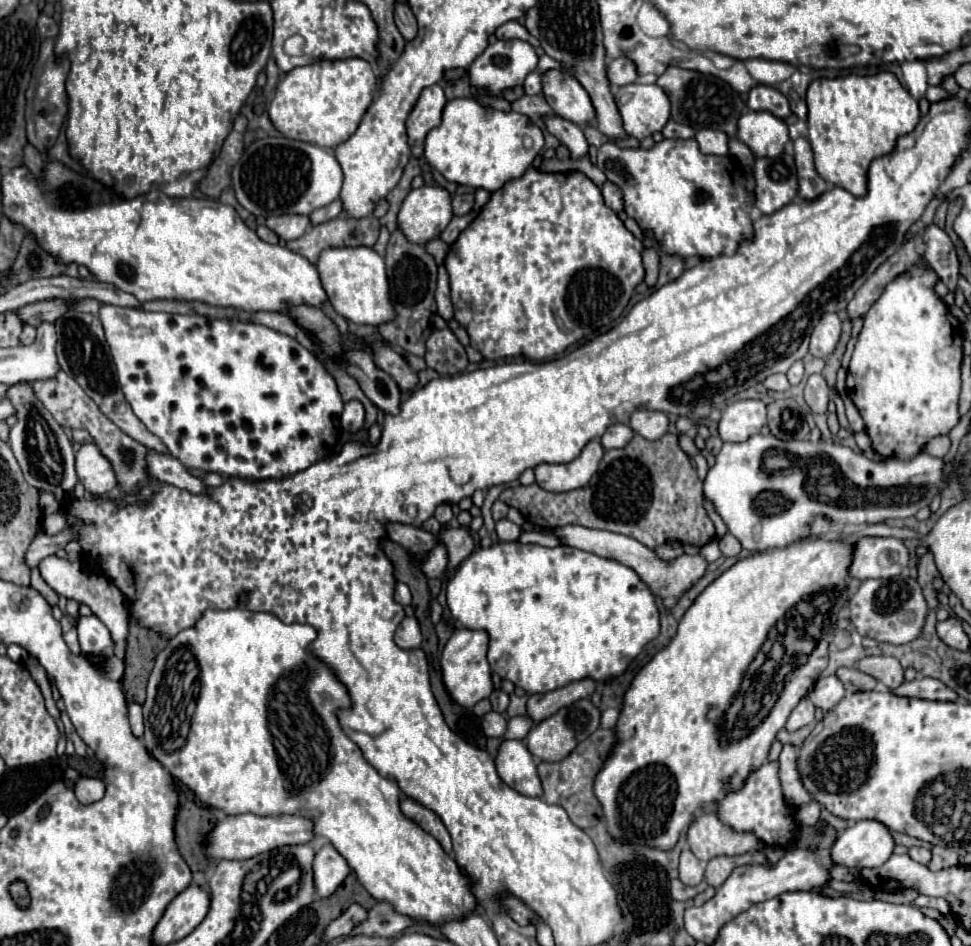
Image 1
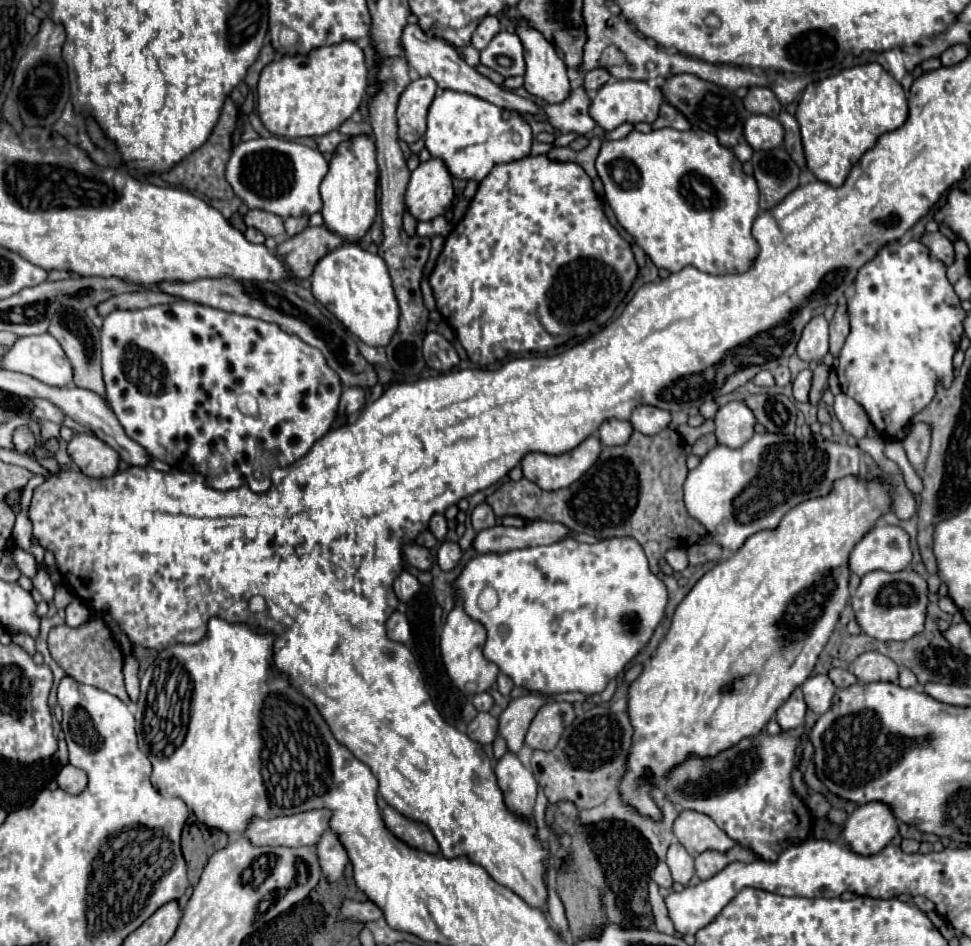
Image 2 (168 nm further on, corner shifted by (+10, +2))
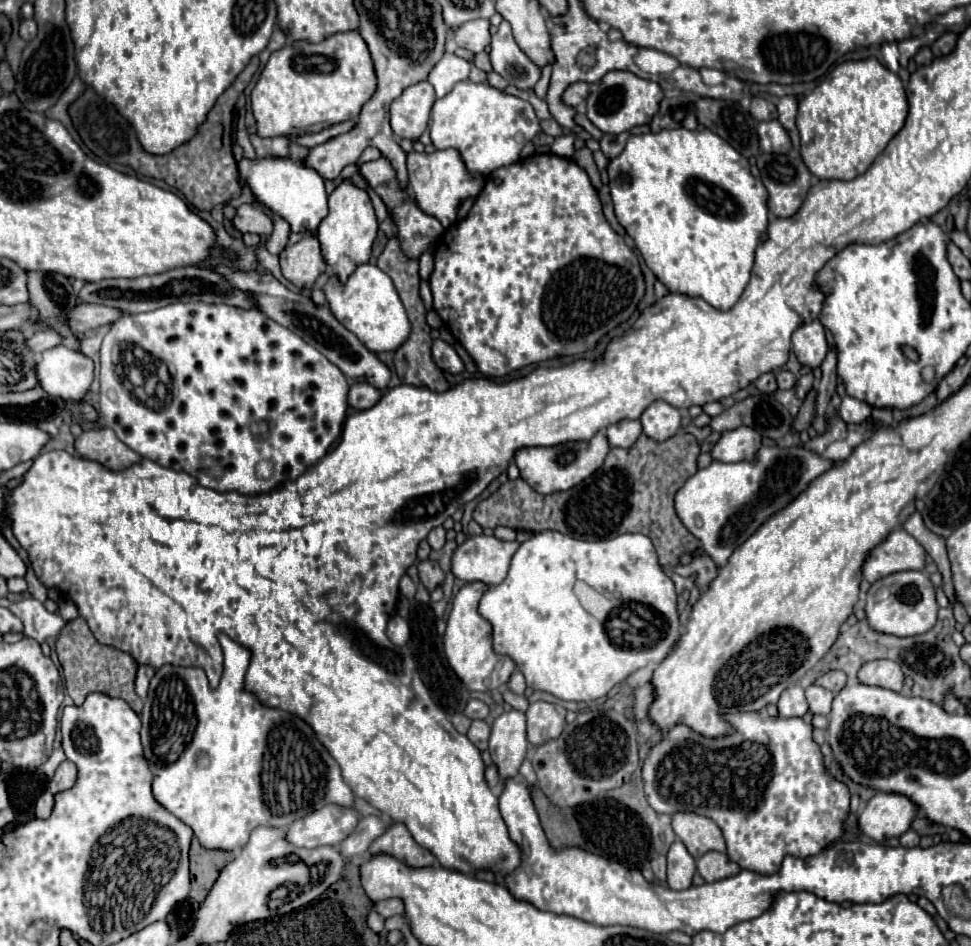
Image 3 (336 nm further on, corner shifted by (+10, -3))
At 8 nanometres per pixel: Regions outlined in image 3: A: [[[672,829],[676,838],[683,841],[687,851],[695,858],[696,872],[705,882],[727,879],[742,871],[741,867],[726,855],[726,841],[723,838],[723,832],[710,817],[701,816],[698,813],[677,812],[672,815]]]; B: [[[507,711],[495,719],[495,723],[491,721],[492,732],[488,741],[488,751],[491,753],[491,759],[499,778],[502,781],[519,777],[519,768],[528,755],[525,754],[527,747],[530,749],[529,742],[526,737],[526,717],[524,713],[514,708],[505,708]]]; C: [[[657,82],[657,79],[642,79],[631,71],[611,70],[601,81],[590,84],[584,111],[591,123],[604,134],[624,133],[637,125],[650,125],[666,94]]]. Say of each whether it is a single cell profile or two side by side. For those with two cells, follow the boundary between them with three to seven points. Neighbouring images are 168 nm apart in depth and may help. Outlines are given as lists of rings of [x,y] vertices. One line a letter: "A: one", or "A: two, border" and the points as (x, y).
A: two, border (725, 852), (708, 850), (696, 860)
B: one
C: one

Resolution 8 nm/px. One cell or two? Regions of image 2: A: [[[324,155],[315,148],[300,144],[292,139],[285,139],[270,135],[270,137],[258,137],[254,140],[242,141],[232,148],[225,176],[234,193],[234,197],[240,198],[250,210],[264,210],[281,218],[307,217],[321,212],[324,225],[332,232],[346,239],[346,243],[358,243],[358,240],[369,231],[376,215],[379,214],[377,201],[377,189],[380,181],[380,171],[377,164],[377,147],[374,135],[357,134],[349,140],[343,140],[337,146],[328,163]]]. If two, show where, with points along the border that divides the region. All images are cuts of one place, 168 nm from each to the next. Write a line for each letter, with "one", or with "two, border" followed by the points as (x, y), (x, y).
A: two, border (328, 163), (327, 170), (319, 185), (322, 204), (320, 211)

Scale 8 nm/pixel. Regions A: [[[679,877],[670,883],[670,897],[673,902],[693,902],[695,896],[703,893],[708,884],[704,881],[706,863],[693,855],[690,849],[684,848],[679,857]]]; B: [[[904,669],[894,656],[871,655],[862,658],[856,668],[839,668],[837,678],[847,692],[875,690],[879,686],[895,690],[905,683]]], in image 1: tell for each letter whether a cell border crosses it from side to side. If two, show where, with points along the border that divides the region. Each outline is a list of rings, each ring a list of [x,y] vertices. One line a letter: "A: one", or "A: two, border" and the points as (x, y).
A: two, border (677, 879), (680, 879), (687, 885), (696, 885), (703, 881)
B: two, border (856, 668), (870, 675), (879, 685)

